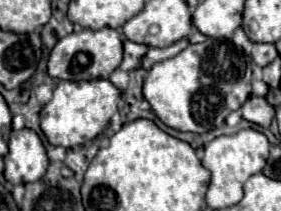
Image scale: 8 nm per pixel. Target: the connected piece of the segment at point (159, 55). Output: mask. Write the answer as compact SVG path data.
M181 39L181 41L177 41L177 43L169 45L169 47L163 47L163 49L153 49L153 47L149 47L149 51L145 53L145 57L143 57L143 61L141 61L141 67L143 67L145 71L149 71L149 69L153 67L153 63L159 63L159 61L165 61L165 59L169 59L169 57L175 57L175 55L177 55L179 51L183 51L187 45L189 45L189 41L187 41L187 39Z

